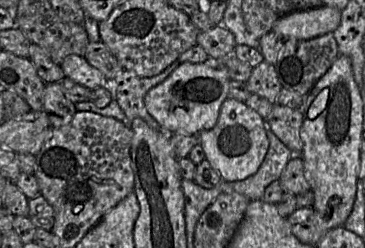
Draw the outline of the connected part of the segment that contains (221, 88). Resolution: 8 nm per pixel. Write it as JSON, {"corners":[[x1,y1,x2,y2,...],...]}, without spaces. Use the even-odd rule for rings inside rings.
{"corners":[[218,62,183,63,167,79,150,89,144,98,148,113,158,122,161,129,169,134,186,133,199,135,200,132,212,129,219,119,220,108,228,98,230,78,224,68,218,66]]}

